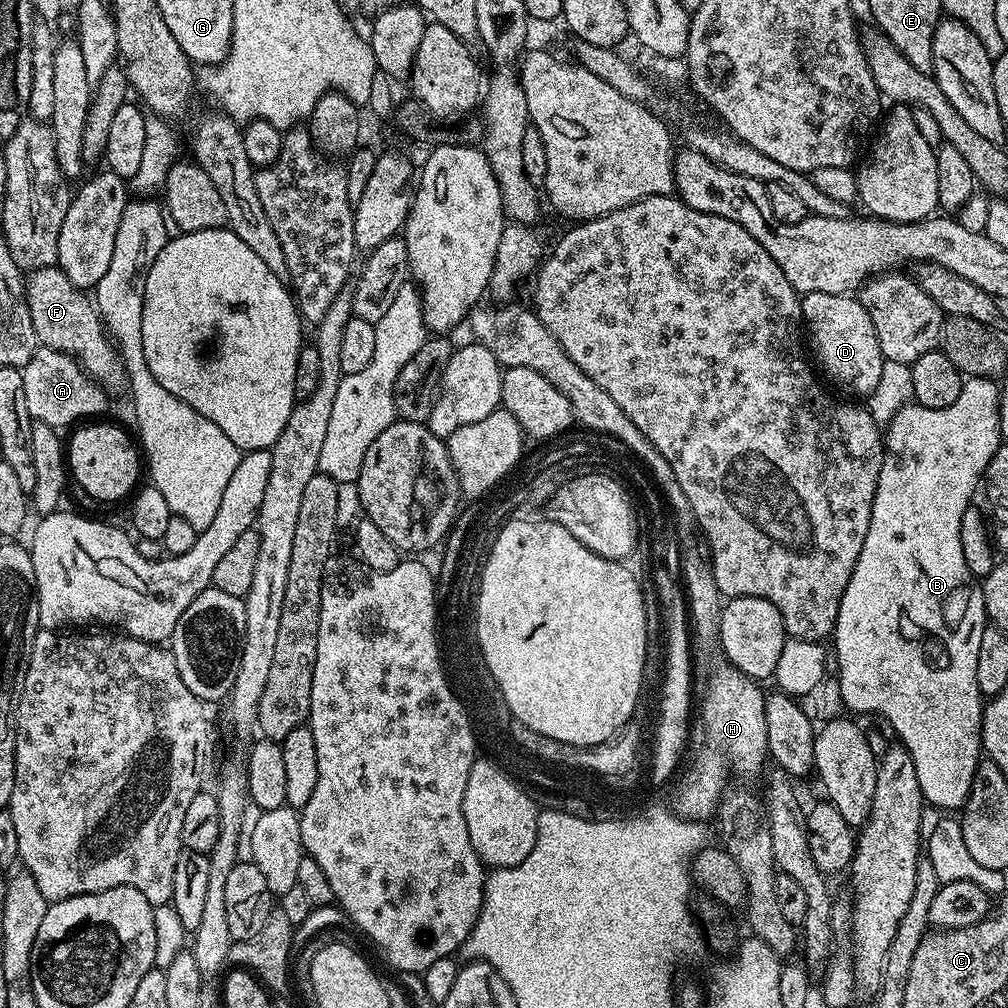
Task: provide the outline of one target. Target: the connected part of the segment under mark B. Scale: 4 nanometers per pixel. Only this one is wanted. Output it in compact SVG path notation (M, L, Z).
M977 376L969 379L962 394L958 394L957 400L946 406L942 410L934 410L927 408L921 404L911 402L905 404L904 408L898 410L896 416L886 427L886 435L884 436L884 461L882 462L882 474L878 474L878 490L874 494L874 506L870 514L870 530L866 530L866 542L862 542L862 554L858 554L858 562L854 566L854 574L850 574L850 582L846 586L846 590L842 594L842 602L838 606L838 618L836 619L836 631L834 633L834 641L836 640L836 668L841 684L842 702L844 708L849 712L877 712L882 719L888 720L890 727L896 731L896 736L902 747L910 754L910 758L914 758L914 771L918 774L918 786L922 790L925 801L929 805L932 804L936 808L956 808L963 809L966 798L970 794L970 786L974 782L974 770L979 766L982 759L982 741L980 739L980 727L982 726L982 718L984 717L985 701L982 699L978 690L978 646L982 643L982 634L986 625L989 623L988 615L984 609L984 590L981 581L970 570L970 566L966 566L966 554L962 554L962 514L966 514L966 510L973 503L972 495L975 494L976 488L981 487L984 479L984 471L990 466L990 458L994 458L994 454L999 450L1002 437L1000 435L1000 388L997 387L997 381L987 376Z

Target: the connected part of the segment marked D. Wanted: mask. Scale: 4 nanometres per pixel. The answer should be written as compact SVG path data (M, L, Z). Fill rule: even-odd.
M806 292L800 302L800 314L818 368L820 363L819 371L861 398L871 394L883 376L885 358L878 346L878 334L874 334L874 322L870 322L870 314L866 314L866 306L862 306L859 298L852 294Z

